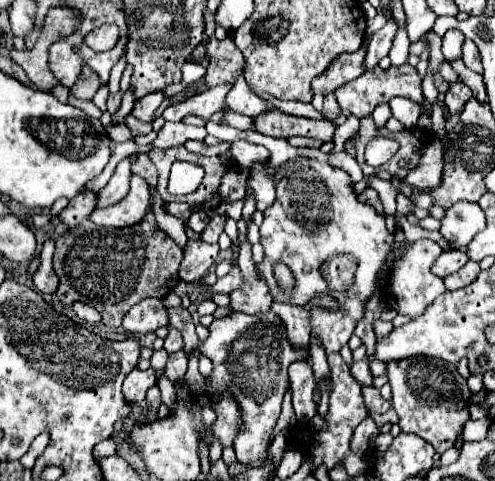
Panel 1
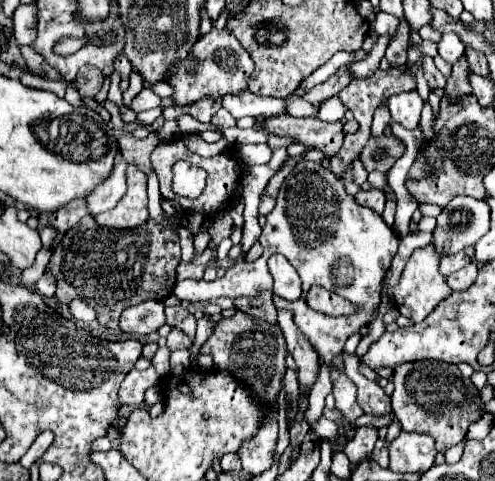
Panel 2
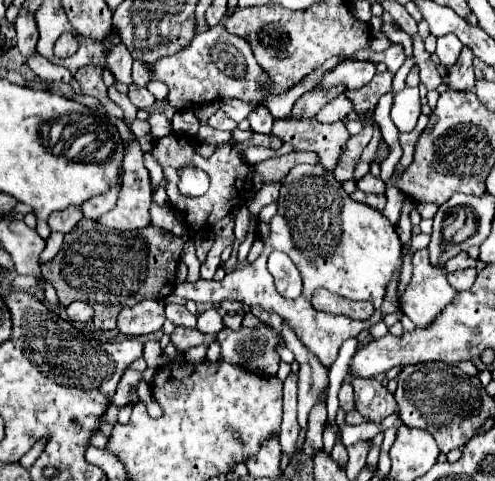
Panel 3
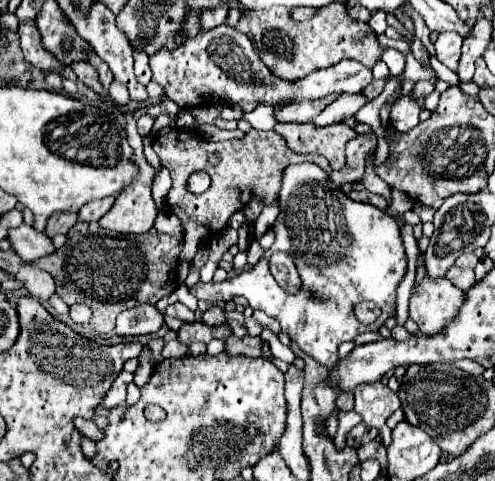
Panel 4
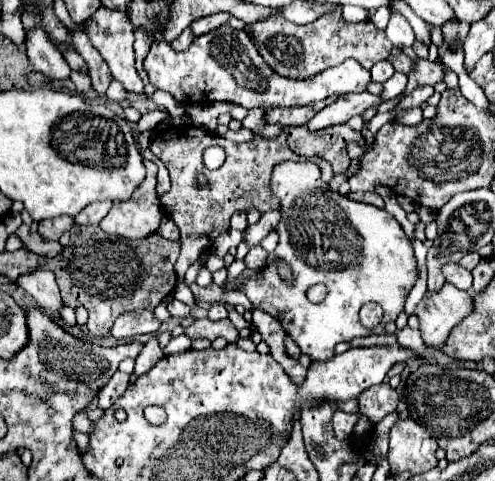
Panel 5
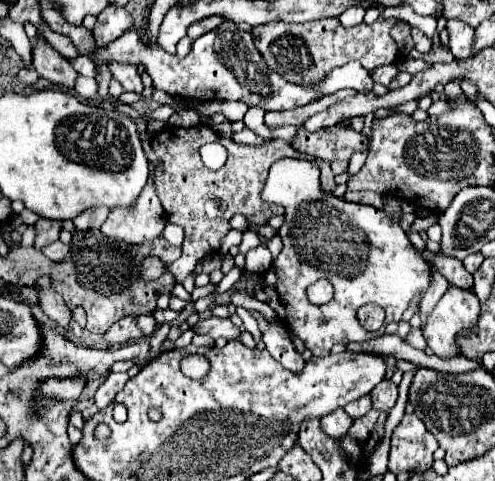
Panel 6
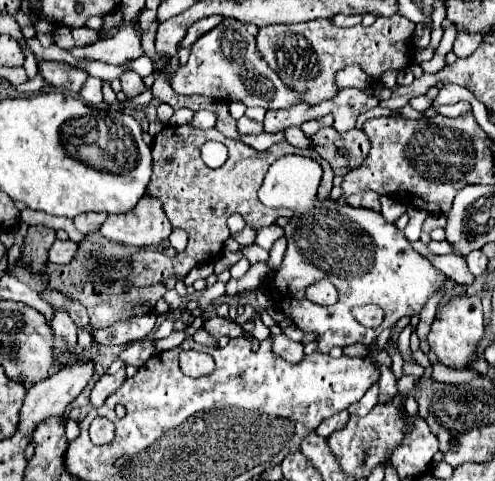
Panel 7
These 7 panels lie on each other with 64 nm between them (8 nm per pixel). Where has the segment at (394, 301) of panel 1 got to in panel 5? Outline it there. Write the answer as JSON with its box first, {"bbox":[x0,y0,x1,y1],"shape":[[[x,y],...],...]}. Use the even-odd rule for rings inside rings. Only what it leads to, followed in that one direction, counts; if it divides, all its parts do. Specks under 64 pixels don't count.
{"bbox":[414,284,472,348],"shape":[[[444,284],[438,292],[426,290],[424,298],[418,302],[414,316],[420,320],[420,334],[424,344],[432,348],[442,348],[448,332],[472,310],[472,296],[458,290],[452,284]]]}

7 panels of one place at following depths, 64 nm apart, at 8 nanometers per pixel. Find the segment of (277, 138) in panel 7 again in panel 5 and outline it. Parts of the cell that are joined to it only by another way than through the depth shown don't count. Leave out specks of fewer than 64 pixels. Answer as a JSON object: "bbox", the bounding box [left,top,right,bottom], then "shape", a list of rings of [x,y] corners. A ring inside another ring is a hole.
{"bbox":[218,128,252,142],"shape":[[[240,128],[238,131],[226,130],[224,134],[218,134],[218,136],[234,140],[234,142],[248,142],[248,140],[252,140],[252,132],[246,130],[246,128]]]}

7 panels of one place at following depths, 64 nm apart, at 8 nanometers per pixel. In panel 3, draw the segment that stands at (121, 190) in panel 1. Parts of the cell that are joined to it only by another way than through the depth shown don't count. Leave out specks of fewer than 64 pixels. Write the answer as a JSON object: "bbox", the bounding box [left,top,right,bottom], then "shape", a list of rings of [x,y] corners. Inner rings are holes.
{"bbox":[82,184,122,220],"shape":[[[116,184],[116,188],[110,188],[108,192],[104,192],[104,194],[100,194],[100,196],[94,196],[92,200],[86,200],[86,202],[82,204],[84,216],[98,220],[100,214],[106,214],[108,210],[112,210],[112,208],[116,206],[116,198],[118,198],[120,188],[122,188],[122,184]]]}

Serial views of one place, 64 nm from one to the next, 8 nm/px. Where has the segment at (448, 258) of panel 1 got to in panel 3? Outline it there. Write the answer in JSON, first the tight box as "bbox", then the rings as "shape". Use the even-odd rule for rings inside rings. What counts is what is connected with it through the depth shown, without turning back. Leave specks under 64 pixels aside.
{"bbox":[444,252,476,272],"shape":[[[460,252],[452,260],[448,260],[448,264],[444,264],[444,272],[456,272],[456,270],[470,268],[470,266],[476,266],[476,260],[472,260],[466,252]]]}

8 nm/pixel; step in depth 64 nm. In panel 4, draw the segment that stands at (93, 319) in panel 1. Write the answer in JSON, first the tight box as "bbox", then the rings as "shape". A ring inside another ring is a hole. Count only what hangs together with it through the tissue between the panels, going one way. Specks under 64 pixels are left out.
{"bbox":[72,304,92,324],"shape":[[[74,304],[72,306],[72,320],[76,324],[86,324],[90,320],[90,316],[92,316],[92,310],[88,306],[84,306],[84,304]]]}

